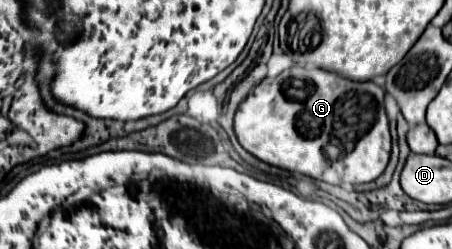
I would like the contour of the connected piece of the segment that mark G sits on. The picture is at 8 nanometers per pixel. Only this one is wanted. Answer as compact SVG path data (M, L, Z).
M290 67L280 75L262 79L240 103L234 117L238 143L260 161L308 175L330 185L358 185L380 177L390 159L390 129L384 111L384 89L372 81L352 81L324 69Z

